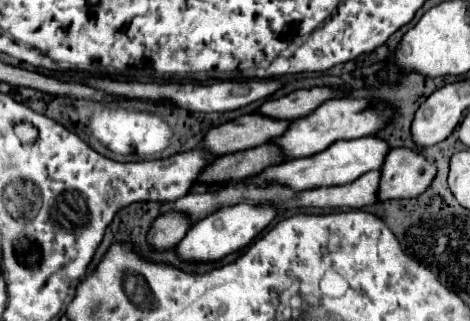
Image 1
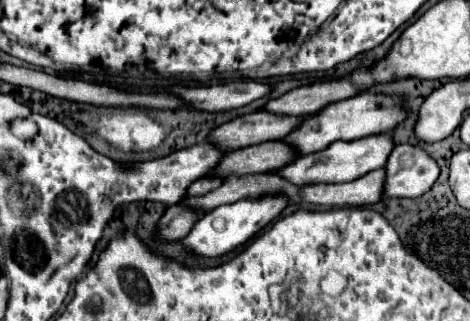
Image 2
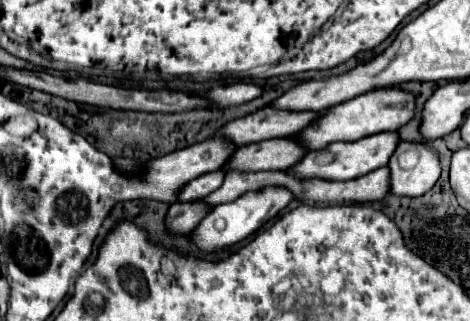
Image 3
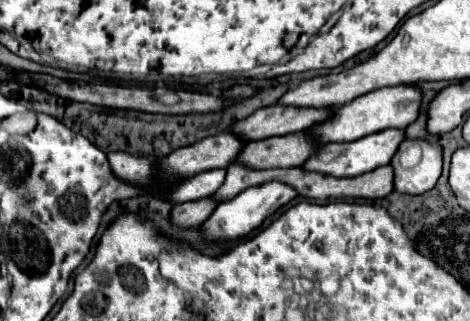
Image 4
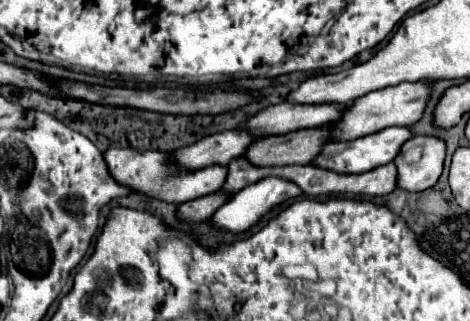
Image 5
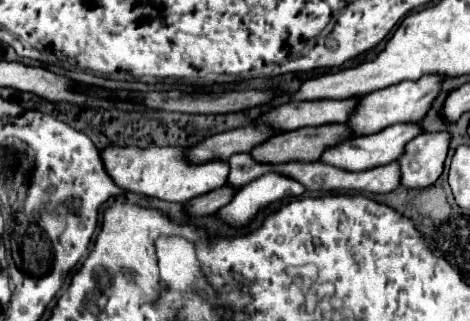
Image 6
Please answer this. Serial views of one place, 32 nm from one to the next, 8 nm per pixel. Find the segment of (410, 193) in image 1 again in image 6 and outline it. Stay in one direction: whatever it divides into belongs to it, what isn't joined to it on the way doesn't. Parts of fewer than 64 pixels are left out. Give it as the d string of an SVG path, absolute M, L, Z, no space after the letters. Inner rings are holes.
M450 132L420 134L416 140L412 140L406 146L404 156L400 158L402 186L408 188L432 186L442 174L450 140L452 140Z

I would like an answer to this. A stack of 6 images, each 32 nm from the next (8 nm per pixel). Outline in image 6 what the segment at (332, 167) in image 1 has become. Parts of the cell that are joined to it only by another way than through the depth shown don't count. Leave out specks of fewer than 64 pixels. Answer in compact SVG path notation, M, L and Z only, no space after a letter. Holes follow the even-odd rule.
M410 122L410 124L394 124L384 128L378 134L372 136L356 136L352 140L346 140L346 144L338 144L336 148L330 148L324 152L320 160L328 160L328 164L338 164L338 168L348 168L352 172L364 170L364 168L374 168L374 166L384 166L388 162L398 160L404 154L404 148L410 140L414 140L418 134L422 134L422 122Z

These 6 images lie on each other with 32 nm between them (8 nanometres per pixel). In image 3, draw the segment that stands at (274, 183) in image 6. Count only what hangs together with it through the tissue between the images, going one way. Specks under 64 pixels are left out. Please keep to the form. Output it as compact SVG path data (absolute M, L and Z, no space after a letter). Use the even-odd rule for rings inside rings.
M266 186L262 190L250 190L250 192L242 194L240 198L236 198L234 202L220 204L220 206L212 208L212 212L196 226L194 244L204 252L214 252L218 248L226 248L240 240L246 240L250 234L254 234L258 228L262 228L264 222L268 222L282 208L286 208L292 198L294 198L294 194L284 186Z

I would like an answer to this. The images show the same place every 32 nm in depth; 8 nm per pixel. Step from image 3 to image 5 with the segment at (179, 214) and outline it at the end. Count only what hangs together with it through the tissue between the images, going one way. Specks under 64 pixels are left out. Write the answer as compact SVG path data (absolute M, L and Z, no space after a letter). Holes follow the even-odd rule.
M218 190L208 196L200 196L192 202L184 202L182 206L178 206L178 214L186 222L202 222L212 218L212 214L228 200L230 200L230 194L226 194L224 190Z

